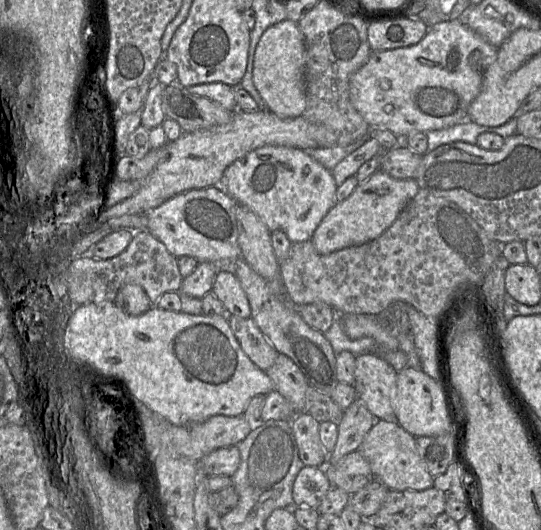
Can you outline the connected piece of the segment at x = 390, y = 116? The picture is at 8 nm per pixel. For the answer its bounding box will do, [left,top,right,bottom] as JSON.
[349,19,497,137]

